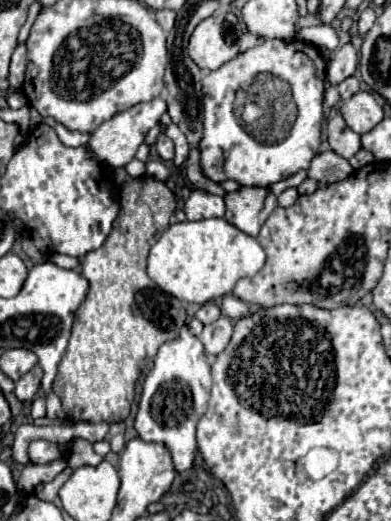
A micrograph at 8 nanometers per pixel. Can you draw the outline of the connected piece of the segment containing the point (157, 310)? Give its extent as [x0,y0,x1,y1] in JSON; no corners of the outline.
[53,176,185,422]

